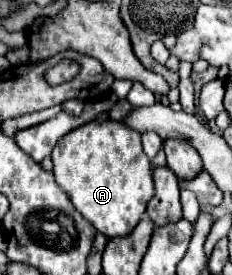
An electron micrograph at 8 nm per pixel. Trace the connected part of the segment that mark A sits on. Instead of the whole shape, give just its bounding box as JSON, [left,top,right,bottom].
[52,121,154,237]

